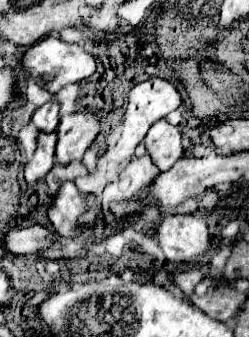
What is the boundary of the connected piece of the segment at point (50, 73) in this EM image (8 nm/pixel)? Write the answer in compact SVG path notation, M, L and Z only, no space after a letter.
M47 36L39 42L35 42L21 58L21 68L27 72L29 78L39 78L43 80L43 88L47 90L57 90L65 84L75 84L75 82L81 82L85 78L89 78L93 72L95 72L95 58L91 54L87 54L81 46L77 44L67 44L67 42L61 42L59 38L55 36Z

